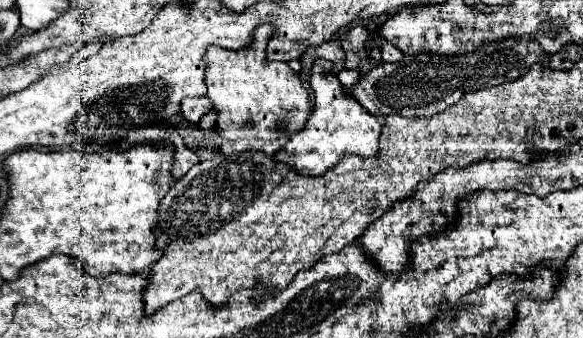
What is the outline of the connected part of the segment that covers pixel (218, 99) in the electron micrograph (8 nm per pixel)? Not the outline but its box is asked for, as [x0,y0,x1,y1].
[206,25,310,139]

